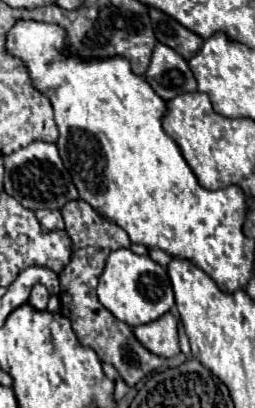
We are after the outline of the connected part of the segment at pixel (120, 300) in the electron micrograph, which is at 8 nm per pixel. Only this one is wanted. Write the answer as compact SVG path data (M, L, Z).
M117 249L107 257L103 275L97 287L99 301L123 323L139 327L151 323L173 309L175 297L167 271L155 263L149 255L137 255L131 249Z

